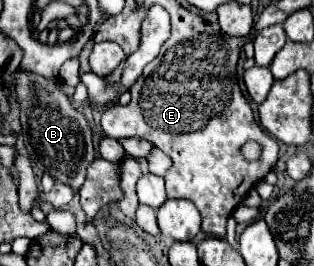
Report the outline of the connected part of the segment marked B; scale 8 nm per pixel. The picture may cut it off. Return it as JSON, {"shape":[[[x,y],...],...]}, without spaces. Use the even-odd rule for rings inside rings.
{"shape":[[[18,73],[16,97],[20,103],[24,145],[30,159],[38,169],[52,175],[58,183],[70,185],[72,191],[78,193],[86,177],[86,167],[96,159],[94,139],[88,121],[82,113],[74,109],[70,97],[60,91],[60,83],[46,81],[36,73]]]}

